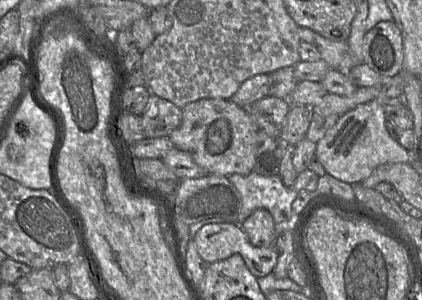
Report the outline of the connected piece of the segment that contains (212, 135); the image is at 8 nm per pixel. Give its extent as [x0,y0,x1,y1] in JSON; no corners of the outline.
[168,98,259,177]

